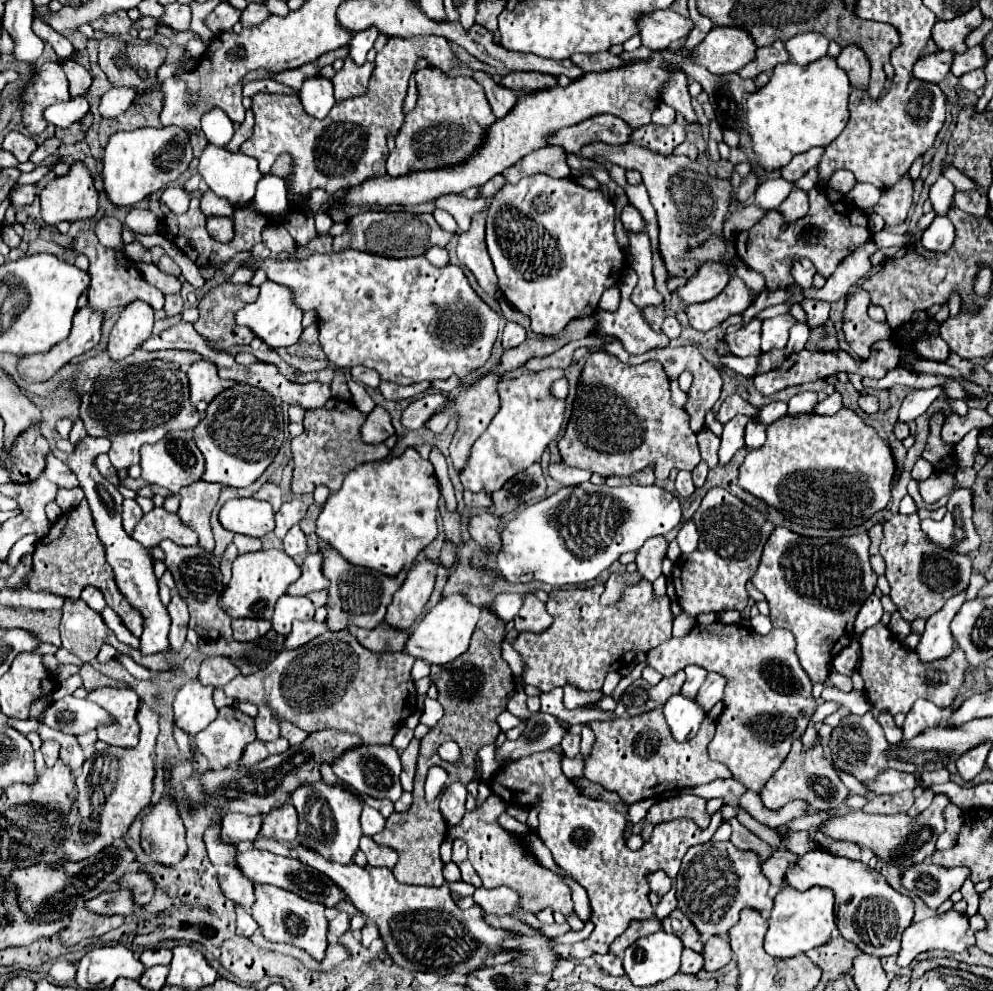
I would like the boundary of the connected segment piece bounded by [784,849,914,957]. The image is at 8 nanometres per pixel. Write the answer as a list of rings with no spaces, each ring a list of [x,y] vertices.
[[[808,851],[784,875],[786,885],[806,891],[814,885],[828,887],[836,899],[836,925],[842,937],[854,943],[862,953],[874,957],[896,955],[900,949],[902,931],[912,923],[914,903],[910,897],[894,891],[886,879],[860,861],[850,861],[844,857],[834,857],[828,851]]]

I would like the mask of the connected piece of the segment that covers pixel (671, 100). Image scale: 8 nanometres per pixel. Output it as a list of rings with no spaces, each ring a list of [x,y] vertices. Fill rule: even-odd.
[[[672,69],[668,83],[664,85],[664,91],[660,91],[660,99],[680,111],[690,123],[696,121],[696,113],[690,105],[690,93],[688,93],[688,81],[686,75],[678,69]]]

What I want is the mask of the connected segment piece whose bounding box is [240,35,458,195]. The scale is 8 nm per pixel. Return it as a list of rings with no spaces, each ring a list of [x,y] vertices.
[[[426,35],[412,39],[388,39],[384,49],[378,53],[376,69],[370,77],[370,89],[362,97],[352,97],[348,103],[332,107],[326,119],[314,119],[306,115],[296,95],[264,95],[258,93],[252,99],[254,111],[254,135],[244,141],[240,151],[258,161],[260,173],[270,173],[270,167],[280,153],[294,157],[294,173],[290,189],[304,195],[314,189],[336,193],[342,187],[354,187],[372,177],[386,175],[386,133],[398,133],[404,113],[404,97],[408,89],[408,77],[414,71],[416,59],[428,59],[434,67],[448,73],[458,65],[456,55],[444,37]]]

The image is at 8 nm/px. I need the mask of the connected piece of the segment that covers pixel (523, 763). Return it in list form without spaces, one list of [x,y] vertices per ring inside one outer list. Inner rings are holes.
[[[542,751],[528,755],[516,763],[502,767],[488,783],[492,793],[502,797],[502,789],[510,791],[512,803],[538,809],[540,839],[550,849],[554,863],[560,867],[562,877],[574,879],[582,885],[590,897],[594,931],[582,943],[576,943],[576,957],[592,957],[596,953],[606,953],[610,943],[622,935],[632,921],[650,919],[654,909],[648,901],[648,875],[652,871],[666,871],[670,877],[678,875],[680,861],[688,847],[708,843],[718,825],[722,823],[720,810],[711,817],[710,827],[700,831],[690,819],[674,819],[660,823],[654,835],[640,851],[630,851],[622,839],[625,818],[608,801],[586,797],[578,787],[574,787],[562,773],[561,761],[564,753]],[[646,861],[650,865],[646,865]]]

